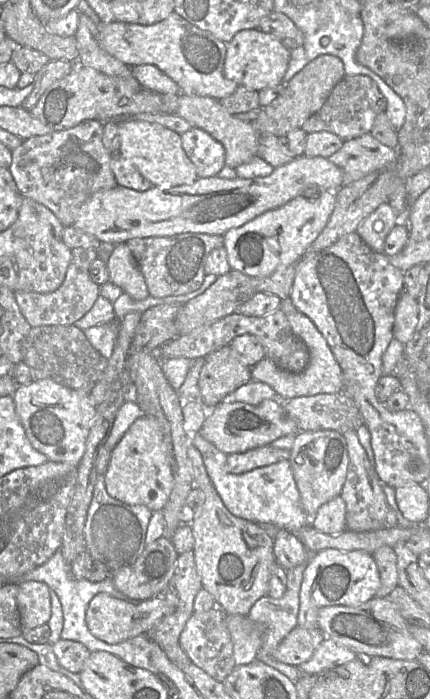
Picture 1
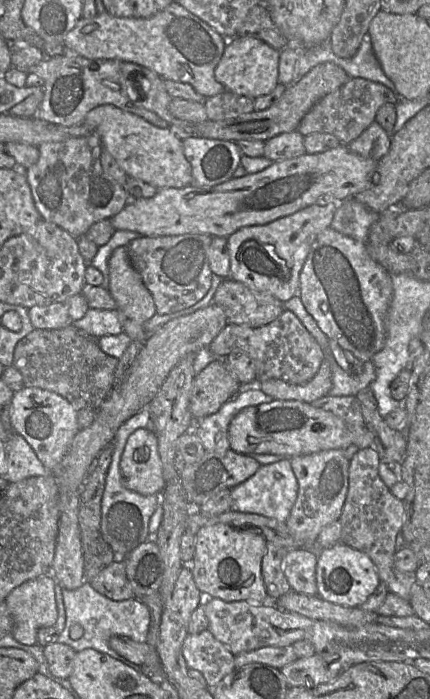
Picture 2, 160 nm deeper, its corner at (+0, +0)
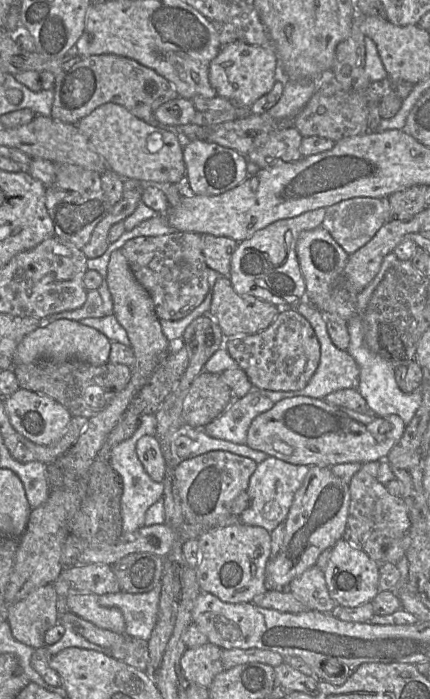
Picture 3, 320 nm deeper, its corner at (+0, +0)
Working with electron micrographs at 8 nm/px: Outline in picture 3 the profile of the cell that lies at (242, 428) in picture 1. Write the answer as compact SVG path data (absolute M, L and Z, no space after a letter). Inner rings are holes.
M310 397L286 398L253 419L247 432L246 445L294 465L314 465L331 468L342 463L367 463L386 460L391 449L405 431L405 423L398 415L376 416L370 412L361 414L345 407L330 405L325 400Z

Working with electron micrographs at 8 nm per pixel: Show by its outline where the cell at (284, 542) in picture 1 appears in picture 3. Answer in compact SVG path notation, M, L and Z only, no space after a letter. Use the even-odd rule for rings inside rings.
M316 564L295 577L288 589L307 609L331 612L337 605L329 595L324 571Z

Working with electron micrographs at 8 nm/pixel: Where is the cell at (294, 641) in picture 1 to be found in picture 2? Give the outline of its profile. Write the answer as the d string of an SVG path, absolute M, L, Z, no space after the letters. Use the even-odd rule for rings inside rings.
M292 645L266 646L255 650L244 651L234 656L235 667L259 662L281 669L297 659Z

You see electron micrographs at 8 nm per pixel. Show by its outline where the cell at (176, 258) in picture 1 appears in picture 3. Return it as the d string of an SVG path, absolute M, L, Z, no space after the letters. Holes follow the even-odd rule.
M175 231L159 236L139 236L121 248L138 282L148 291L159 319L180 320L205 299L208 290L208 266L203 255L202 235Z

